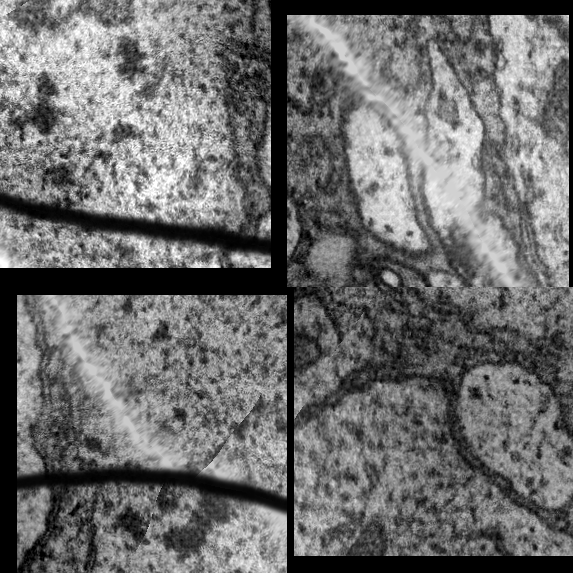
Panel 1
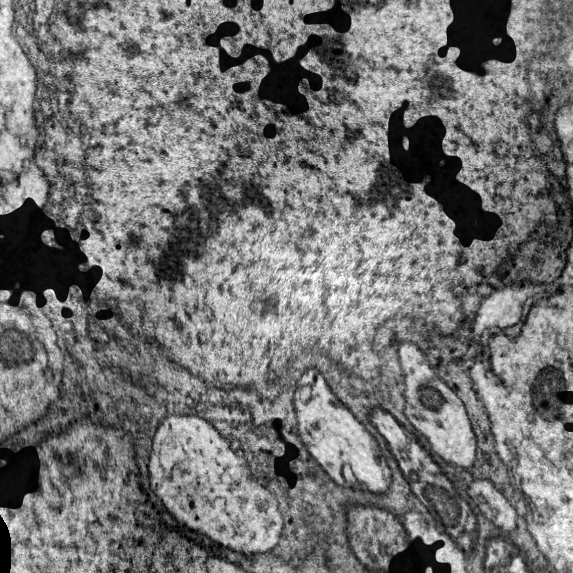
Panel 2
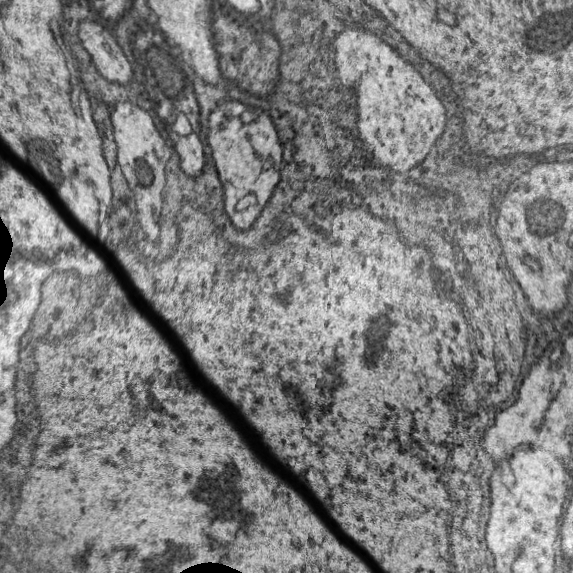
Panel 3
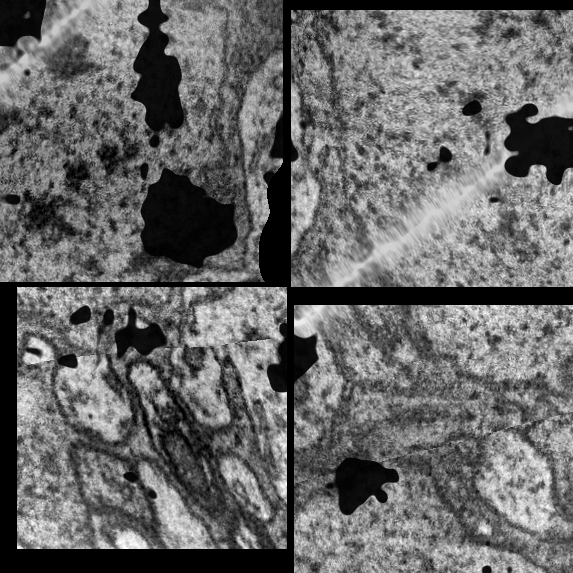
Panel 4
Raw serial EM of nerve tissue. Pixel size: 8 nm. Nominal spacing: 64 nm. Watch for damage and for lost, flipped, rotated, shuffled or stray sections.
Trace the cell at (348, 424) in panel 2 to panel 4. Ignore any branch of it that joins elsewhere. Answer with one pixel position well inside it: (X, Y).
(94, 403)

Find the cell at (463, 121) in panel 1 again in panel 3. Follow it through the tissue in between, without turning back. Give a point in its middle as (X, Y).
(141, 156)

